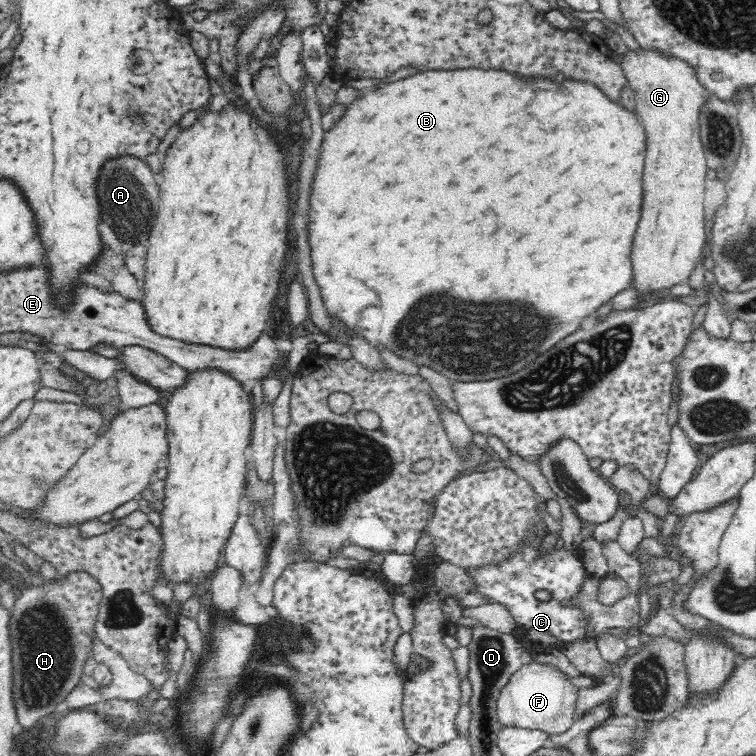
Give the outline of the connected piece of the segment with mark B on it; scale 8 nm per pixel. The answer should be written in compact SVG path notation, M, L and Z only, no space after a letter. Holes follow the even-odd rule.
M458 68L458 70L430 70L430 72L420 72L404 80L396 80L379 86L376 89L367 90L363 96L354 100L346 108L343 116L334 124L336 128L332 132L326 131L322 150L320 152L320 168L316 172L316 182L312 188L310 196L310 244L312 244L312 260L314 260L314 276L318 282L320 294L328 314L333 317L339 333L339 323L348 325L354 332L360 333L372 346L382 345L392 349L392 352L410 359L416 366L429 366L442 373L450 381L457 382L488 382L496 378L506 378L510 374L516 374L530 366L540 354L548 352L554 344L560 340L568 338L572 332L576 332L580 325L584 323L584 318L594 314L604 304L608 304L614 296L620 292L628 290L635 280L634 265L632 265L632 248L636 230L642 218L642 202L644 200L643 175L646 158L646 131L642 126L641 118L634 108L624 107L619 100L608 98L600 87L590 81L579 78L564 77L562 82L548 80L548 78L538 78L532 82L526 82L518 78L516 74L510 74L506 70L480 70L480 68ZM478 332L486 332L482 338L482 344L478 346Z

